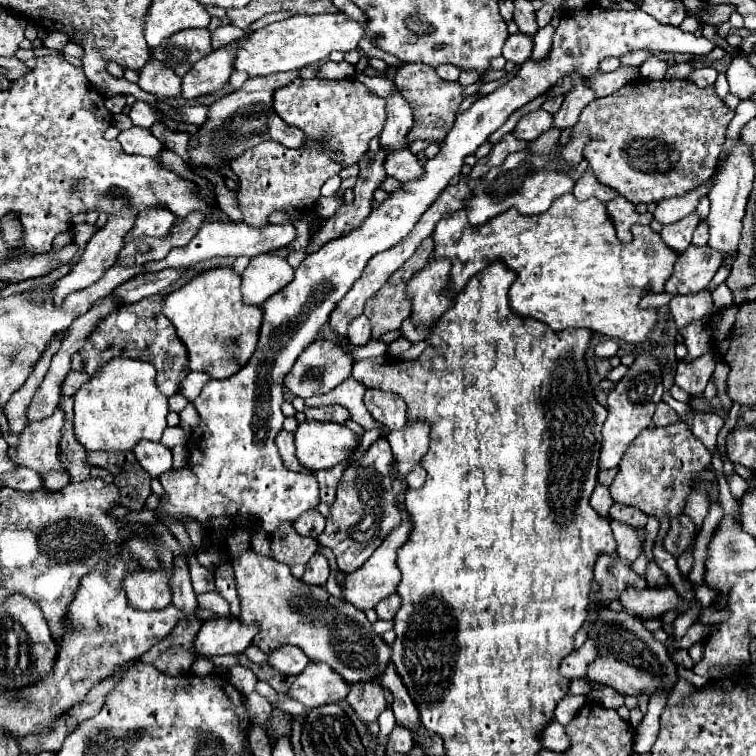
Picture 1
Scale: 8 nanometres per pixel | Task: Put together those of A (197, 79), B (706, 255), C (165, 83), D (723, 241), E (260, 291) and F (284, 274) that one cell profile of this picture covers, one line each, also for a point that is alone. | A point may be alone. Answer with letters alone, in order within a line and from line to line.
A
B
C
D
E F

